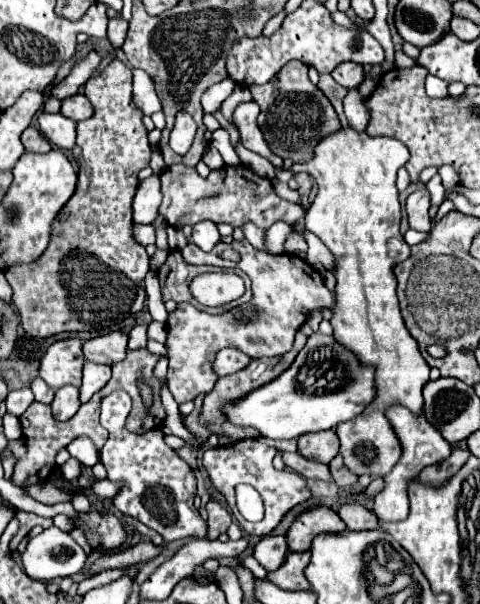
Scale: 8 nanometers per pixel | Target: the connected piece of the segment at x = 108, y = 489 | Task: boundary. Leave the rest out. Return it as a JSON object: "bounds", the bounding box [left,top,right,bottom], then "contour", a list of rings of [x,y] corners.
{"bounds":[94,479,118,499],"contour":[[[108,479],[104,481],[96,481],[94,483],[94,493],[100,497],[100,499],[114,499],[114,495],[118,493],[118,483],[110,483]]]}

